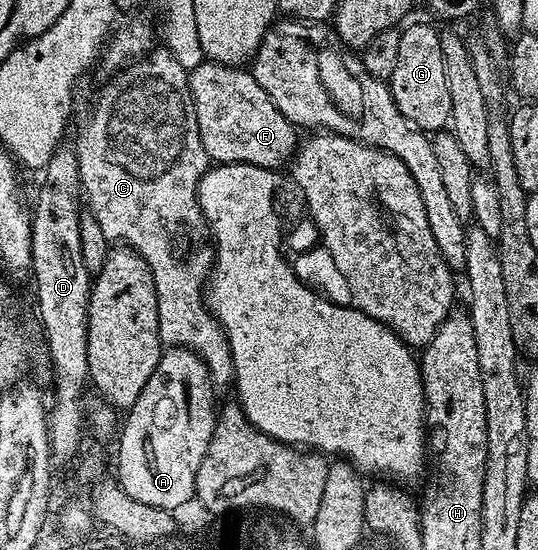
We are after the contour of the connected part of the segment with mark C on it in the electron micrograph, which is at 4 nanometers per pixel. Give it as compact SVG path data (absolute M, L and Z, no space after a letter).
M166 49L152 50L146 57L140 57L130 65L122 68L114 76L115 80L104 89L79 135L79 140L74 140L75 156L79 161L79 186L82 198L85 200L86 210L101 225L101 233L105 233L108 241L118 241L131 250L137 252L149 265L153 273L153 281L157 289L157 317L159 318L159 341L167 347L188 347L191 352L202 359L207 367L207 374L216 388L230 384L233 379L233 368L231 365L231 350L227 341L227 335L223 332L223 326L215 320L214 315L207 310L205 302L205 288L215 266L215 249L213 240L207 229L207 222L203 220L203 211L199 207L199 182L201 177L209 169L209 160L206 155L205 146L202 145L201 133L198 132L197 113L194 112L194 102L191 99L189 72L181 65L177 65L177 57L173 57Z

